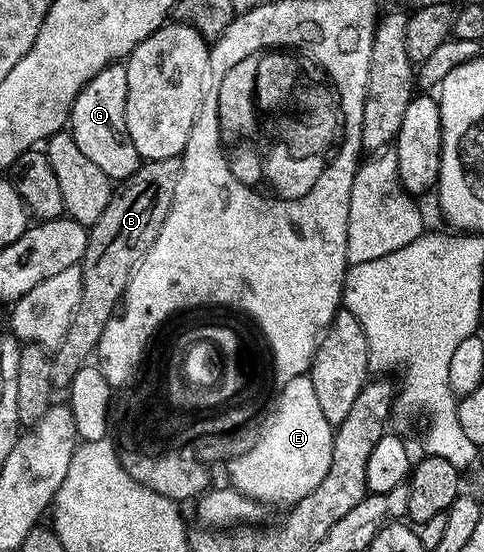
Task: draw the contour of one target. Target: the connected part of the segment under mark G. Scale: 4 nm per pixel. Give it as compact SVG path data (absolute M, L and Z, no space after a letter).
M119 62L110 64L100 74L96 74L82 88L76 98L70 118L68 131L74 137L76 146L104 174L108 174L111 182L121 182L140 166L140 157L136 146L132 146L132 138L126 125L126 95L128 94L128 78L126 65Z

